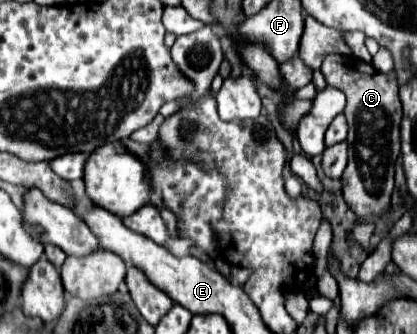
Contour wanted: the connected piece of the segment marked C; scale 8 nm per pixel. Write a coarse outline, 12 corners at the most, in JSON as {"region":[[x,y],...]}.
{"region":[[327,55],[347,95],[345,199],[359,217],[389,207],[401,151],[395,71]]}

